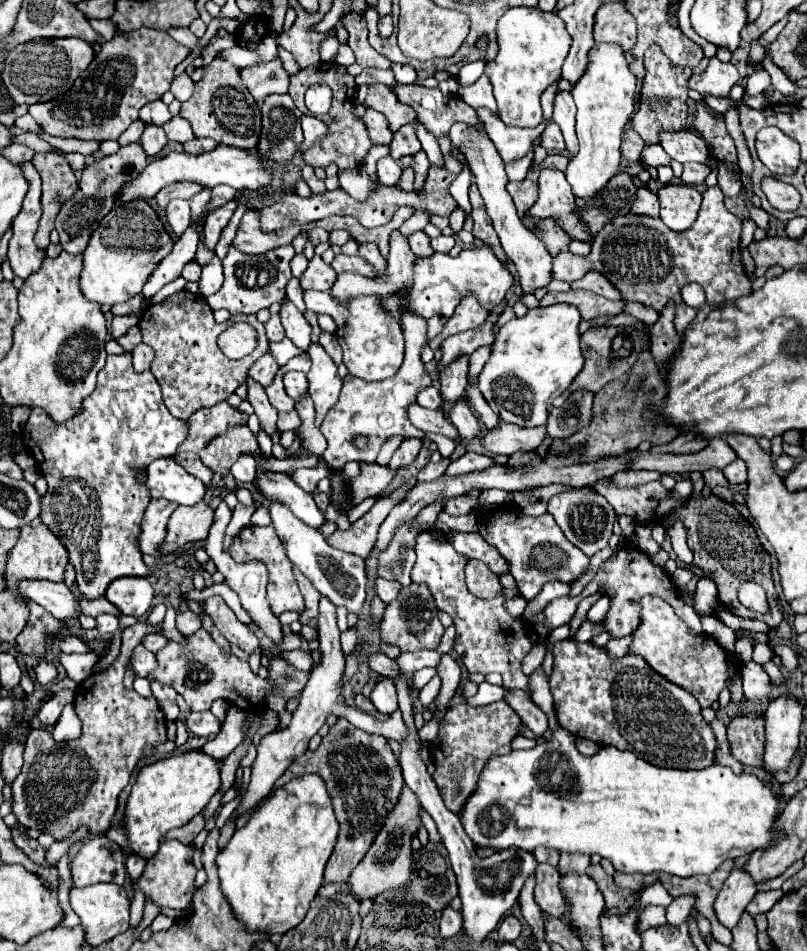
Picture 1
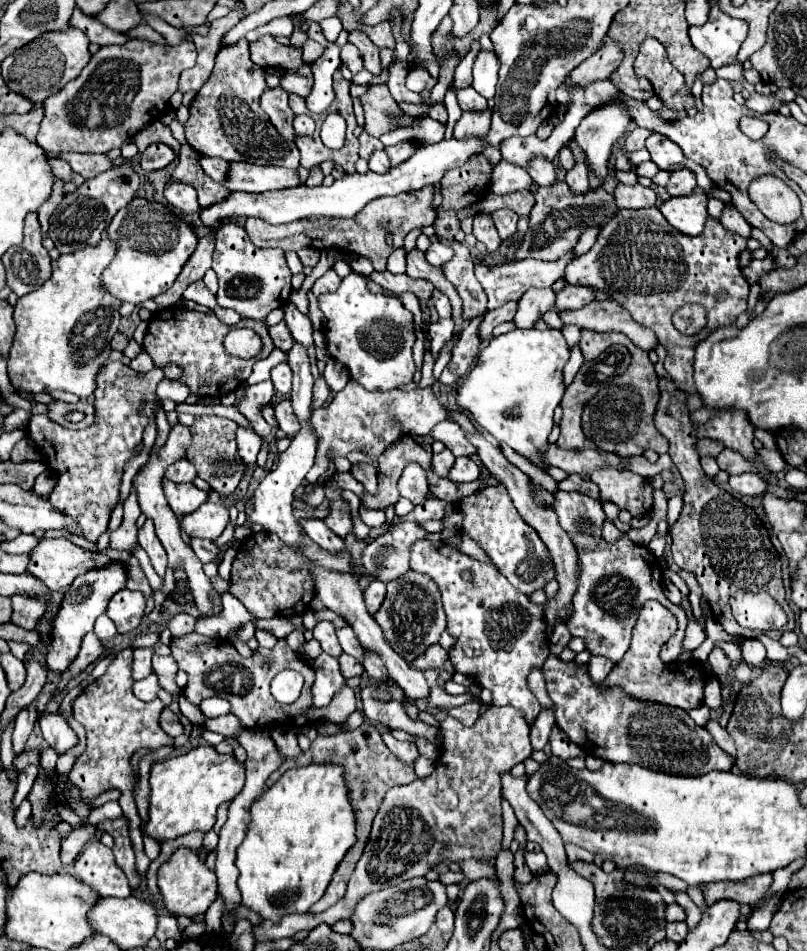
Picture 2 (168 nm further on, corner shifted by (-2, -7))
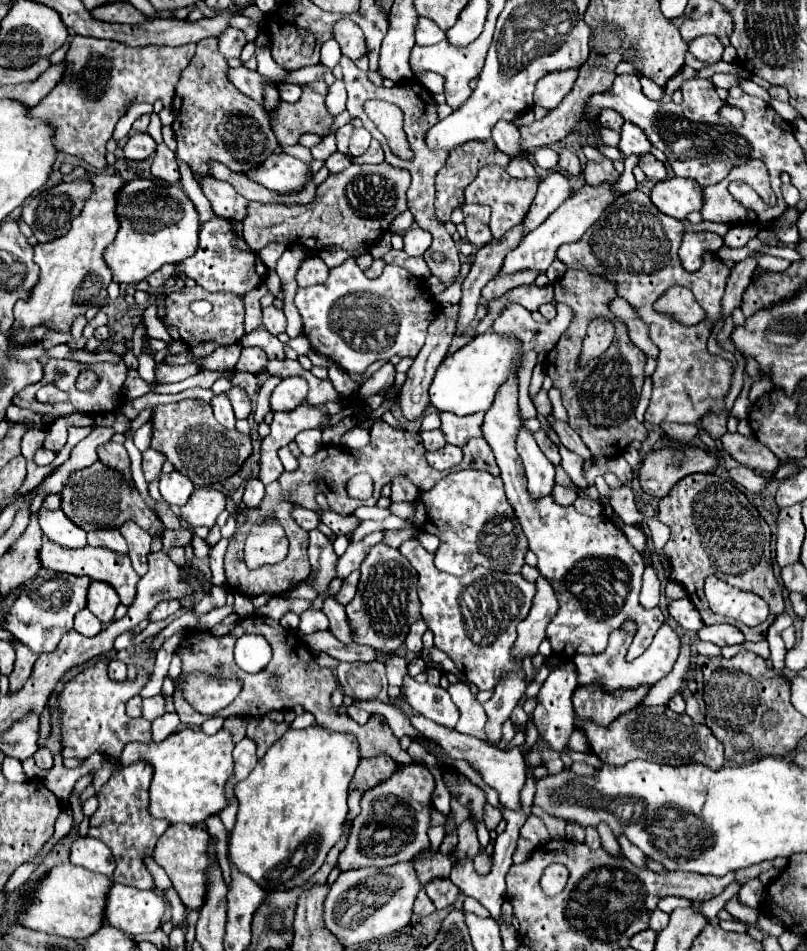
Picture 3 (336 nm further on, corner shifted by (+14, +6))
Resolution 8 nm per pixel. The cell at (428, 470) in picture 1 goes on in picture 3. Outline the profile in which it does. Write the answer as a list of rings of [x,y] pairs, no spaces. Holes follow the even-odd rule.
[[[440,430],[422,432],[420,436],[422,436],[422,444],[424,444],[424,448],[426,448],[428,452],[436,452],[436,450],[440,450],[440,448],[446,444],[446,440],[444,440],[444,436],[442,436]]]

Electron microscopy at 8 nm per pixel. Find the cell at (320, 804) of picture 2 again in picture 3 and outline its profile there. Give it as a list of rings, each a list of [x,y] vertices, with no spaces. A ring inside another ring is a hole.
[[[318,724],[304,730],[290,728],[280,740],[276,740],[266,756],[258,760],[250,776],[234,786],[234,794],[238,798],[238,818],[228,842],[228,858],[234,868],[250,876],[266,892],[304,886],[304,882],[324,864],[328,850],[342,834],[342,822],[348,814],[348,784],[354,776],[358,760],[360,754],[354,736],[332,732]]]

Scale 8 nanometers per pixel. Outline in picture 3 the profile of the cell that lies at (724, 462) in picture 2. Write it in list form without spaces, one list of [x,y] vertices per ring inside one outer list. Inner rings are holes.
[[[724,434],[722,448],[732,456],[738,464],[744,464],[758,472],[774,472],[780,466],[780,460],[754,436],[742,436],[742,434]]]

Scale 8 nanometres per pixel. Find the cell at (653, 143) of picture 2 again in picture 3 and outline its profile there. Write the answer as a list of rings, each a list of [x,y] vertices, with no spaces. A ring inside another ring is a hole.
[[[624,122],[620,136],[622,136],[622,140],[620,140],[620,146],[618,148],[622,150],[624,156],[630,156],[630,154],[646,154],[652,148],[652,144],[648,142],[648,136],[644,134],[644,130],[640,130],[632,122]]]

